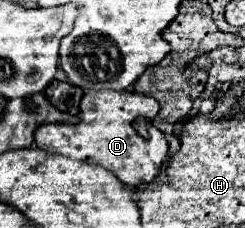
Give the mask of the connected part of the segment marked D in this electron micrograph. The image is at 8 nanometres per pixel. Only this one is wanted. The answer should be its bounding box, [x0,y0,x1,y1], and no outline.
[35,90,169,188]

